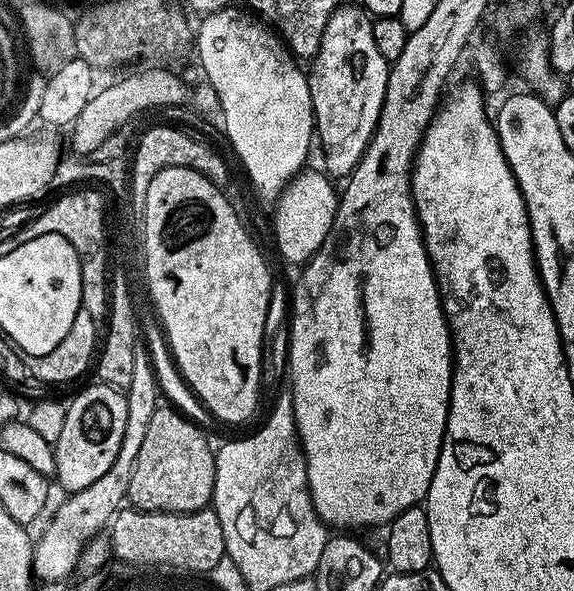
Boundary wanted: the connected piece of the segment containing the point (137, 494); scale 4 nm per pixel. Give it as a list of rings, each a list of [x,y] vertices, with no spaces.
[[[159,406],[148,422],[144,442],[136,466],[132,466],[132,482],[128,500],[133,507],[145,512],[200,512],[214,498],[215,449],[206,441],[207,433],[193,420],[170,406]]]

